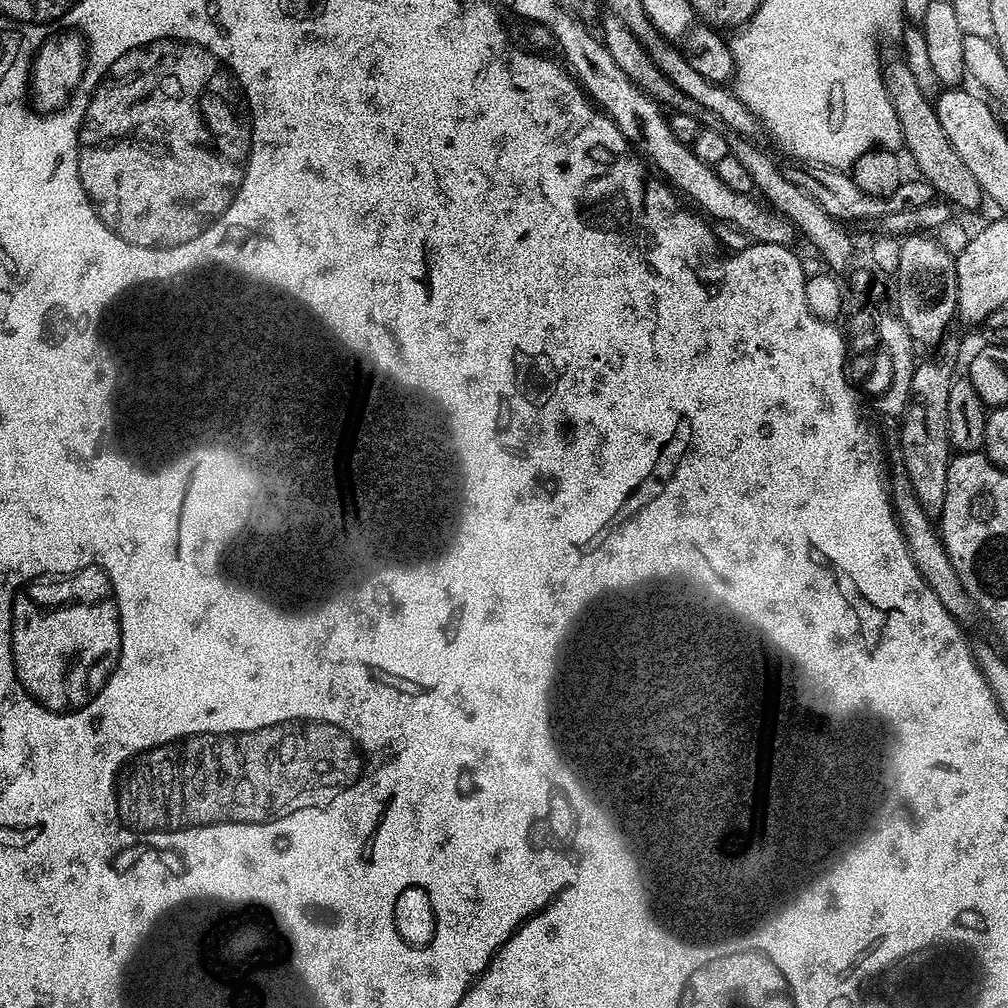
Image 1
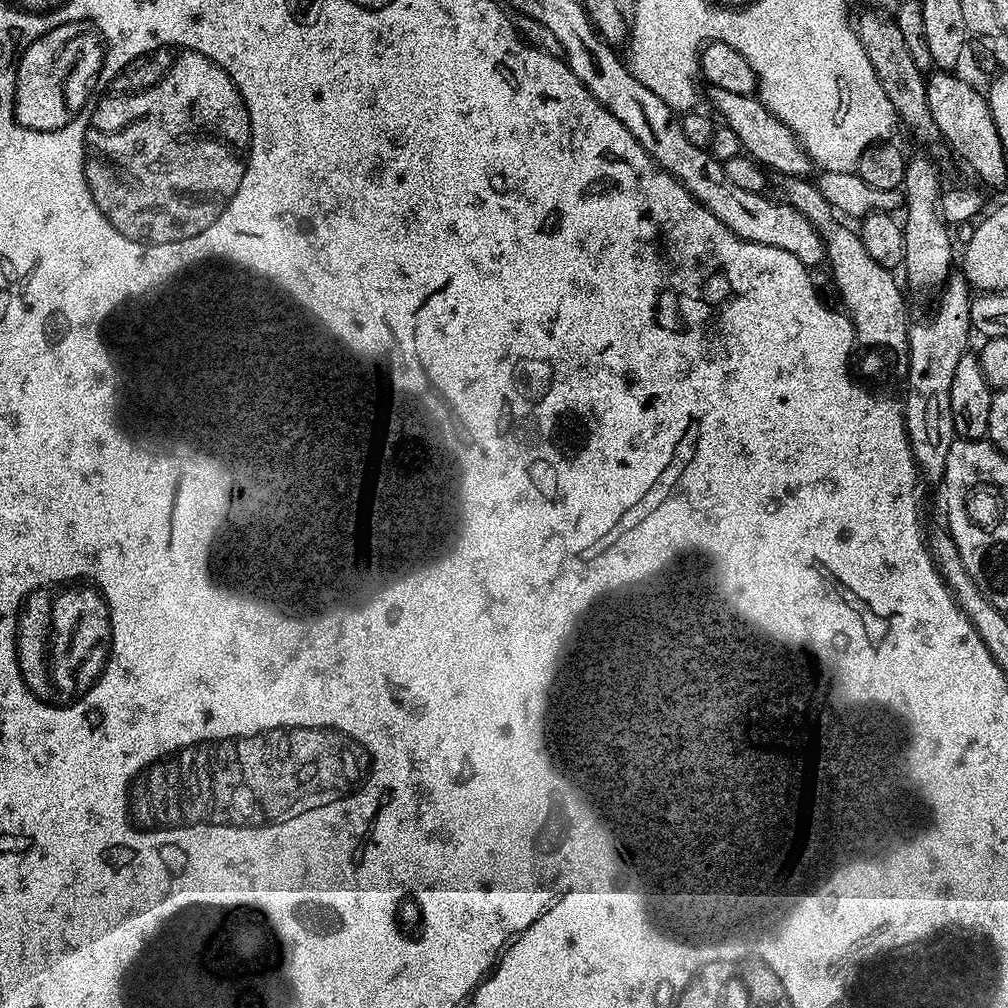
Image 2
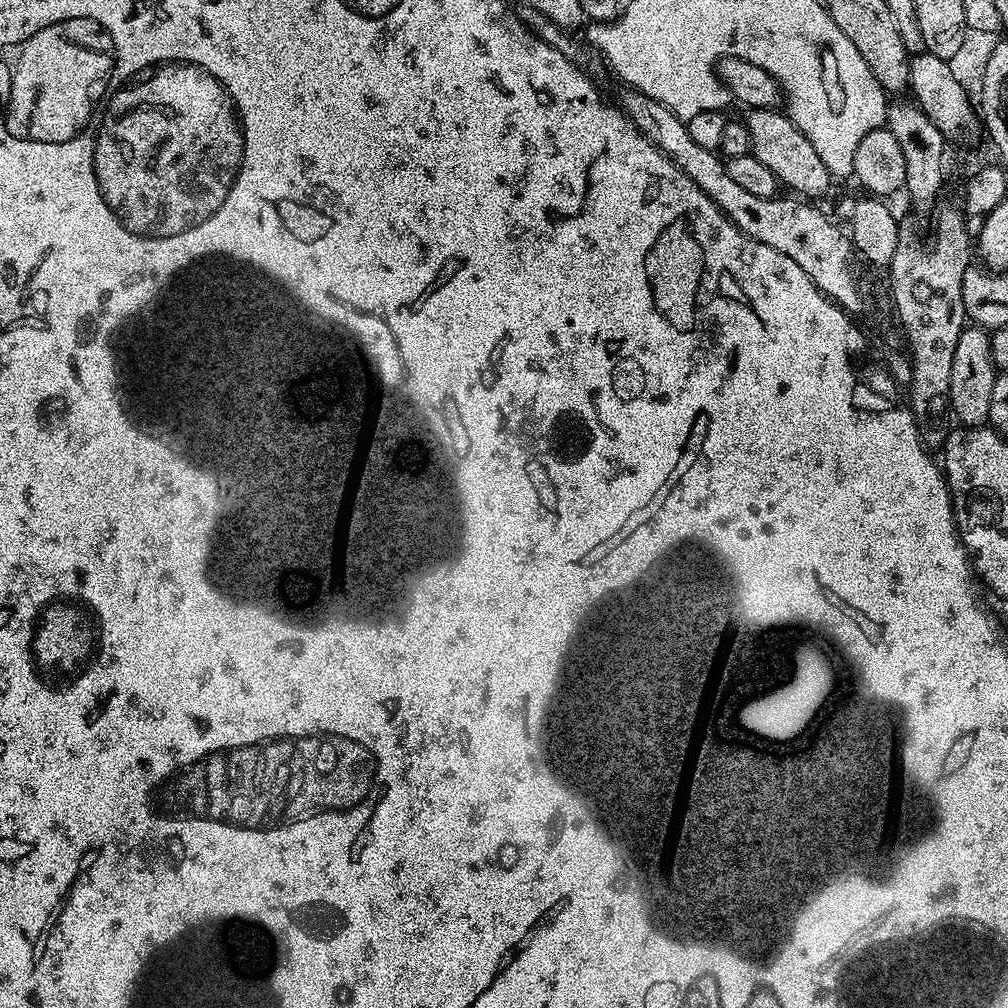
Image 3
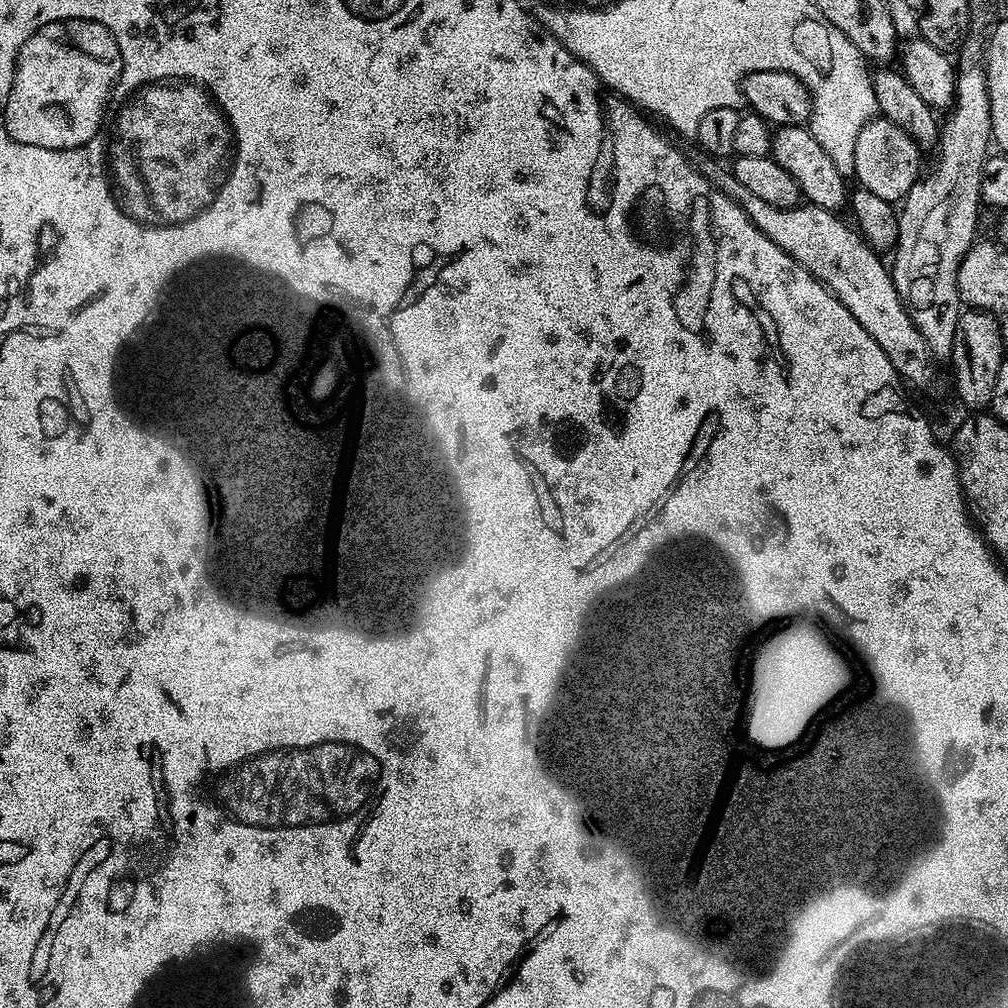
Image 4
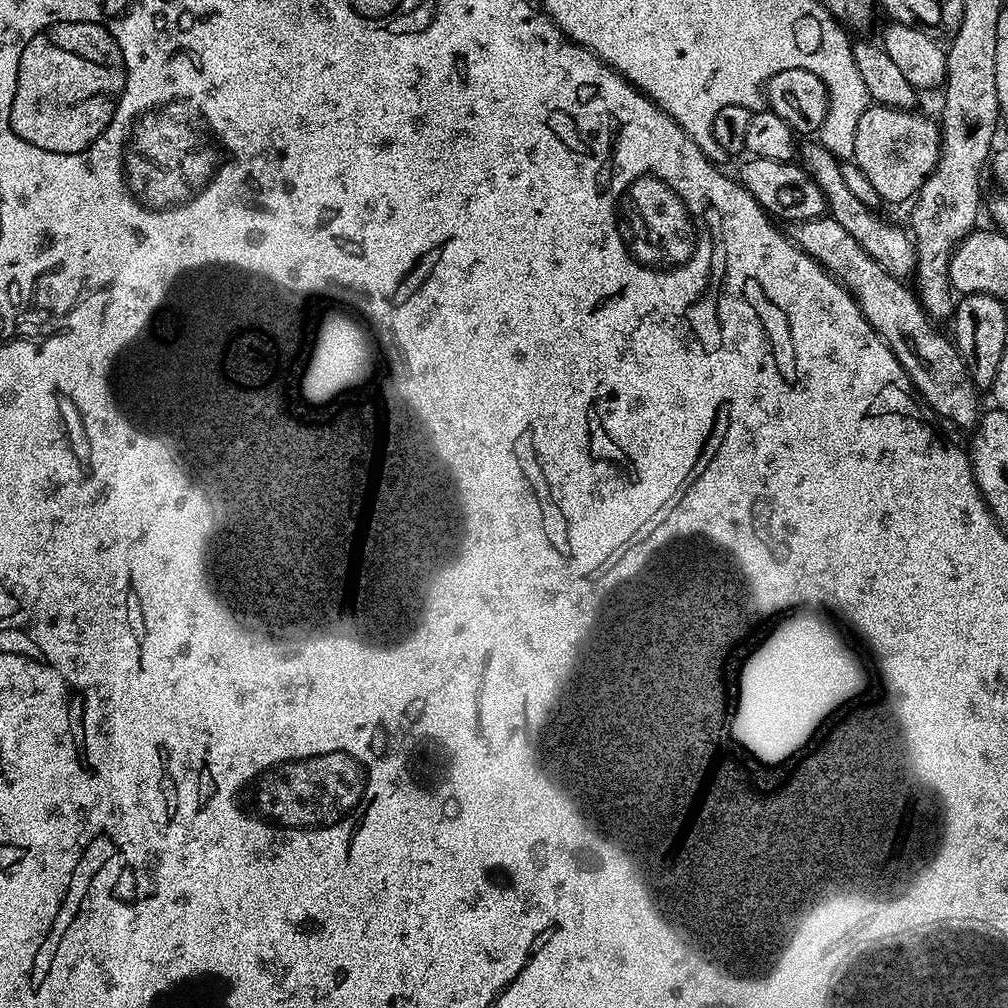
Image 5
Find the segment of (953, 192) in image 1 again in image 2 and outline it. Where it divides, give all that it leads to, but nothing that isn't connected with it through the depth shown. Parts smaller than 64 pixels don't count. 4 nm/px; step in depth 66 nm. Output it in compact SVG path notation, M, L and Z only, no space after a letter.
M864 12L855 17L856 36L866 50L866 58L870 58L870 66L874 66L874 74L878 74L878 86L882 86L886 98L890 98L890 106L894 106L899 123L904 124L924 144L932 144L941 139L938 126L934 126L934 118L930 118L930 104L926 102L926 76L914 66L910 58L909 48L891 15L883 16L880 12Z

